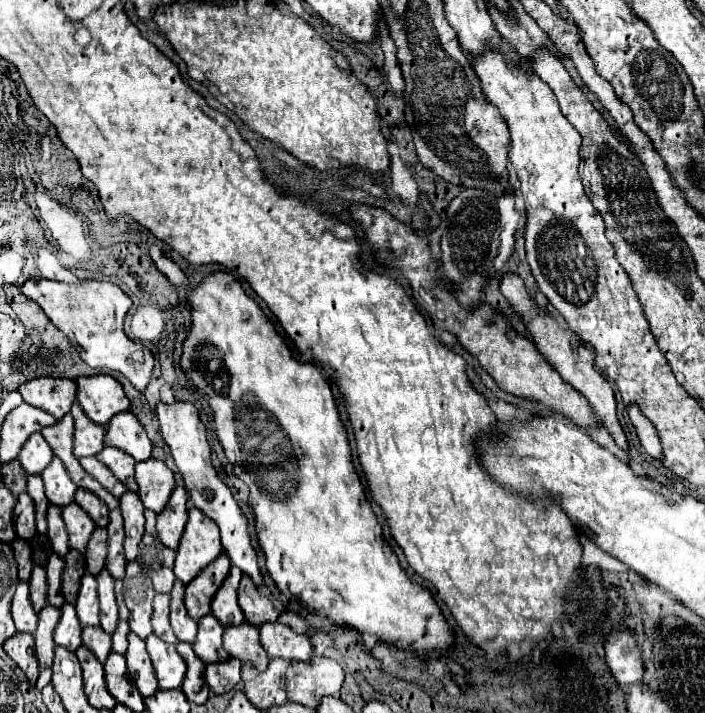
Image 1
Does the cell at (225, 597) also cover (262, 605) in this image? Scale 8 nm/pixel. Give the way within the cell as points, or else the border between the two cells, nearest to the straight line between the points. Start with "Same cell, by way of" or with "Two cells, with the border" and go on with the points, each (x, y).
Two cells, with the border (244, 574), (242, 576), (241, 582), (239, 583), (237, 597), (240, 608), (244, 613), (245, 621)

